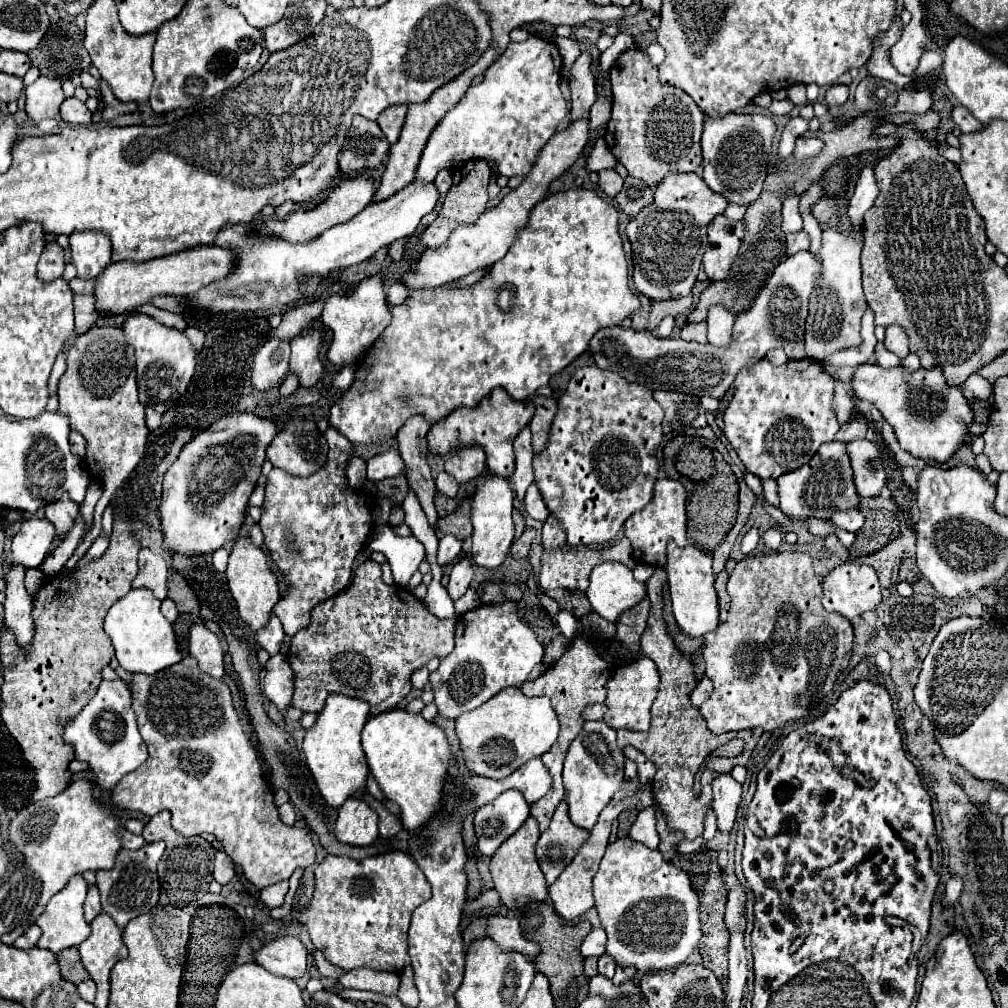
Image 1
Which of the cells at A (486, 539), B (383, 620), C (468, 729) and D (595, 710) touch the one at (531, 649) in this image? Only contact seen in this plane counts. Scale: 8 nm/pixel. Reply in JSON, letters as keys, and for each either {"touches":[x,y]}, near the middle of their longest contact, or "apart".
{"A":"apart","B":{"touches":[454,640]},"C":{"touches":[486,701]},"D":"apart"}

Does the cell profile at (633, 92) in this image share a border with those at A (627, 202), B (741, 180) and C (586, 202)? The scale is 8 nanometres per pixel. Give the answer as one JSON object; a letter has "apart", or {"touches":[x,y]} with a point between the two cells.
{"A":{"touches":[643,181]},"B":{"touches":[700,141]},"C":"apart"}

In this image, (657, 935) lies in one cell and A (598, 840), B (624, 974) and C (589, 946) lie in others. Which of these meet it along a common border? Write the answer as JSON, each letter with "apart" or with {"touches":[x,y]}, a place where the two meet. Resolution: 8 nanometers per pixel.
{"A":{"touches":[595,874]},"B":{"touches":[627,966]},"C":{"touches":[606,937]}}

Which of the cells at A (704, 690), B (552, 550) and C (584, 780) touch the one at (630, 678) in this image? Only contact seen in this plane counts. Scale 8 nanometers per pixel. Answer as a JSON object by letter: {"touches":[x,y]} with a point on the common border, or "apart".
{"A":"apart","B":"apart","C":{"touches":[609,725]}}

